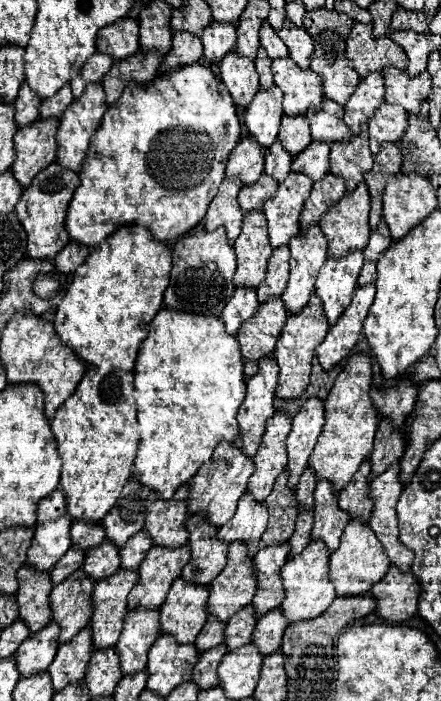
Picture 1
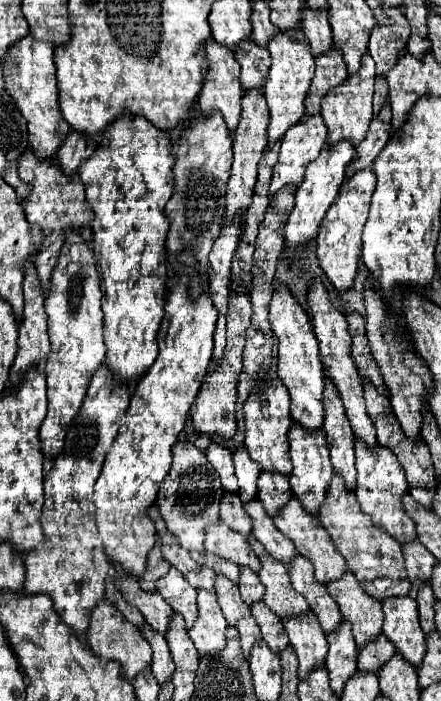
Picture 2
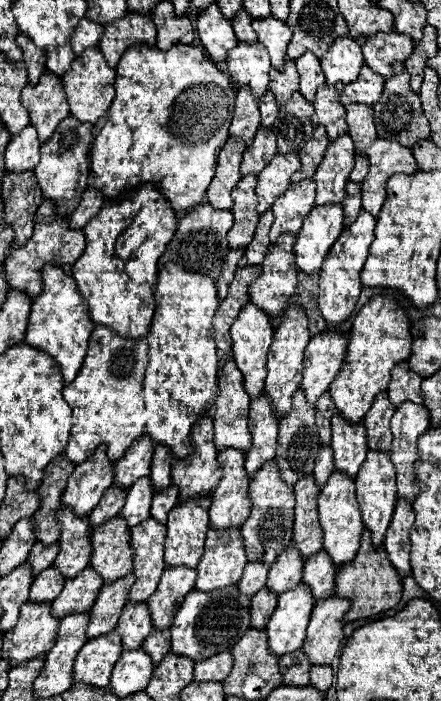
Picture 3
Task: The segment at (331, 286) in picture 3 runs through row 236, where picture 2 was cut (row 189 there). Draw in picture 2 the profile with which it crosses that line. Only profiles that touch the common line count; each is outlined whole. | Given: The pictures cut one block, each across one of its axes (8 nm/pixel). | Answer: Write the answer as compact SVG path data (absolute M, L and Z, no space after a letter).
M358 170L350 180L346 180L340 186L340 192L332 206L328 208L316 236L316 254L320 260L322 270L334 284L338 292L344 292L354 284L356 268L358 268L358 256L360 256L360 246L362 246L362 228L368 218L368 208L370 208L370 198L376 186L376 176L372 170Z

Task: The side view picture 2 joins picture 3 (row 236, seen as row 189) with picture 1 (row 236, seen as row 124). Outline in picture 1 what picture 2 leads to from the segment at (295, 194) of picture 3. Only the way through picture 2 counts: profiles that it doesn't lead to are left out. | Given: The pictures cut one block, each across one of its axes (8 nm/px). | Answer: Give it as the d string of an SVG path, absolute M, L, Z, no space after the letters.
M312 224L306 232L300 232L290 240L290 278L282 294L288 312L300 312L306 306L314 290L318 270L328 256L326 244L328 240L318 224Z

